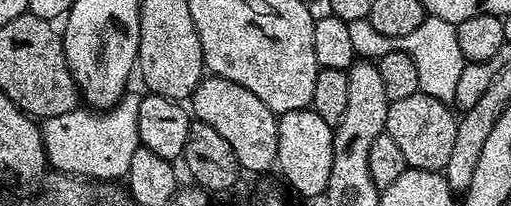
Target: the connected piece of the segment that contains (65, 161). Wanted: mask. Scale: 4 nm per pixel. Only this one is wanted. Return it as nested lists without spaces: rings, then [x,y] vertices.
[[[127,92],[112,108],[78,108],[66,114],[46,117],[40,125],[40,132],[48,165],[58,173],[97,182],[124,179],[128,174],[133,154],[141,146],[138,131],[141,100],[140,93]]]

